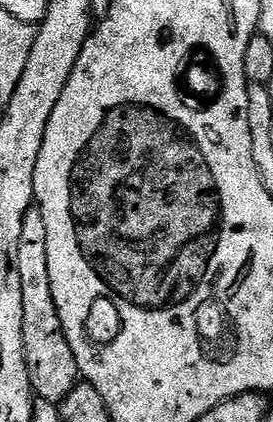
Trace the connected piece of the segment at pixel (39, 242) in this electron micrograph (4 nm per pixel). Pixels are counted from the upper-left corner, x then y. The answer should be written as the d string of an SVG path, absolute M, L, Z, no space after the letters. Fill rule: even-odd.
M38 209L27 212L23 218L21 229L21 245L17 253L16 267L21 277L21 293L23 294L23 340L25 341L25 365L29 369L31 390L36 396L45 401L62 404L69 393L81 382L77 369L77 361L73 357L73 349L69 349L69 341L63 332L61 317L57 313L57 305L53 301L53 285L49 277L49 249L47 248L47 234L45 233L45 217Z

